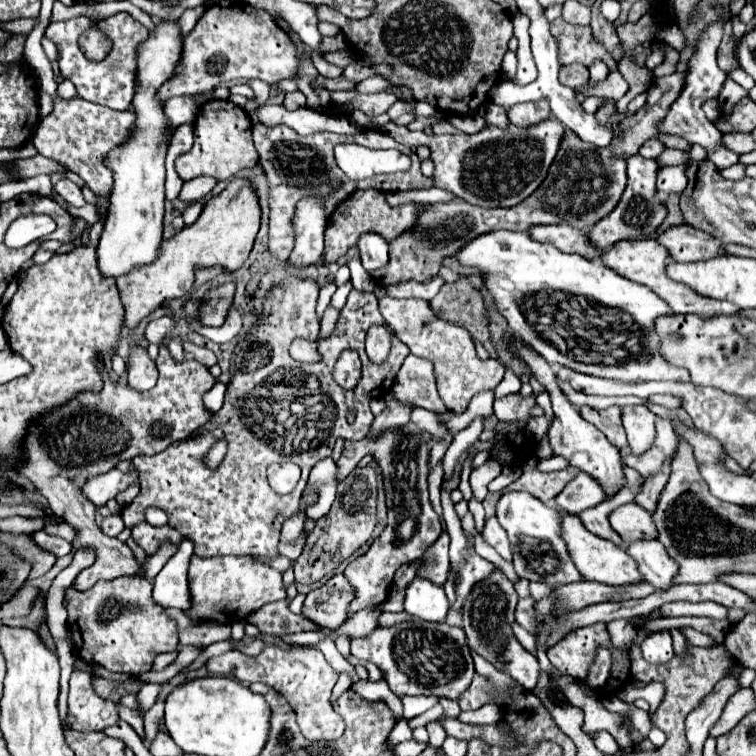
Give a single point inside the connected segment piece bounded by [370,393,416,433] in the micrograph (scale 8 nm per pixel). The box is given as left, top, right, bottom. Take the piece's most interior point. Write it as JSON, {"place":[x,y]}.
{"place":[396,414]}

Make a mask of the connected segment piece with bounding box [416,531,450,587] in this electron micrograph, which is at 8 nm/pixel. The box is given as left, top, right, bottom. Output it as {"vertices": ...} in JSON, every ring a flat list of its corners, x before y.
{"vertices":[[444,531,440,535,438,541,434,541,434,545,430,545,430,549,426,549,424,557,422,557,422,573,418,573,416,577,424,577,428,581,432,581,434,585,444,585,446,583,446,577,448,577,448,545,450,545,450,537,448,533]]}

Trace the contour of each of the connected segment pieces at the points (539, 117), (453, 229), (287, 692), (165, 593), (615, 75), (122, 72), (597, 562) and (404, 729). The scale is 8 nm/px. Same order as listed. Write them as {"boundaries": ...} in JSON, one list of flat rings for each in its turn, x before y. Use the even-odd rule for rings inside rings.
{"boundaries":[[[546,99,532,101,532,103,518,103,508,109,510,123,518,127,530,127,548,117,550,117,550,105,546,105]],[[674,73,668,77,658,77,652,81,648,89,646,105,636,111,632,117,620,123,622,139,614,139,608,147,596,147,580,137,574,137,570,129,566,129,566,135,562,139,560,151,548,171,548,177,544,179,542,187,538,187,528,199,524,199,520,205,510,209,484,209,470,205,462,199,452,199,446,203,434,203,434,209,422,209,422,217,418,217,418,225,410,229,410,233,404,233,396,241,390,243,390,259,386,267,370,271,368,275,380,283,386,285,398,285,404,281,418,281,426,283,434,279,440,269,442,261,446,257,454,257,466,241,472,241,474,237,480,237,482,233,490,233,496,229,508,229,508,231,528,231,534,225,572,225,578,229,596,225,602,217,614,211,618,205,624,187,626,187,626,157,638,153,638,145,658,135,658,125,662,123,662,117,670,111,670,105,678,99,678,93,682,91,682,73]],[[266,647,258,657,246,657,240,651,228,651,224,655,212,657,206,663,206,669,214,675,228,675,232,673,234,679,242,683,266,683,276,689,280,695,286,697,290,707,296,713,298,727,302,735,310,741,336,741,344,733,344,721,334,713,330,705,330,693,336,685,338,673,332,665,324,659,324,655,316,649,292,649,282,651,278,647]],[[186,537,180,543,178,553,164,565,164,569,154,579,154,601,158,601,162,607,172,609,190,609,190,589,188,589,188,563,194,553,194,545,186,541]],[[614,69,608,73,608,77,604,81,598,81,598,83,588,81,586,85,576,87,576,91,582,95,588,95,588,97,608,97,608,99,618,101,628,91,628,83,620,75,620,71]],[[118,13,118,15,104,19,104,21,92,21,88,17,78,17,78,19,70,19,70,21,50,23,44,35,48,39,52,39,56,43,56,47,60,49,60,73,76,85,76,91,80,97,84,97,86,101,98,103,98,105,112,107,112,109,130,109,132,97,134,97,136,45,140,41,144,41,148,35,148,29,142,23,132,19,128,13],[94,25,98,29,102,29,114,43,110,55,100,63,88,61,84,57,84,53,78,49,78,37]],[[562,515,562,531,564,531,564,541,570,549,570,555,574,559,574,563,578,565,578,571,588,579,588,581,596,581,596,583,604,583,604,585,634,585,634,583,642,583,644,577,638,571,636,561,626,553,624,547,614,545,612,541,606,539,598,539,598,535,590,533,580,517,576,515]],[[404,717,402,721,400,721,402,725,396,725,394,729,392,729,392,745,398,745,398,743,402,743,402,741,406,741,406,739,412,739,412,731,410,731,410,727,408,727,408,719]]]}

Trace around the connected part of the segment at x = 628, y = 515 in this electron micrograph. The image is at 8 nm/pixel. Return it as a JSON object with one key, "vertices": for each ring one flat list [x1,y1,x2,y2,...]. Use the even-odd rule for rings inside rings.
{"vertices":[[626,503,618,507,610,515,610,525,622,537,626,545,640,541,640,539,656,539,658,529,654,529,652,515,636,503]]}

